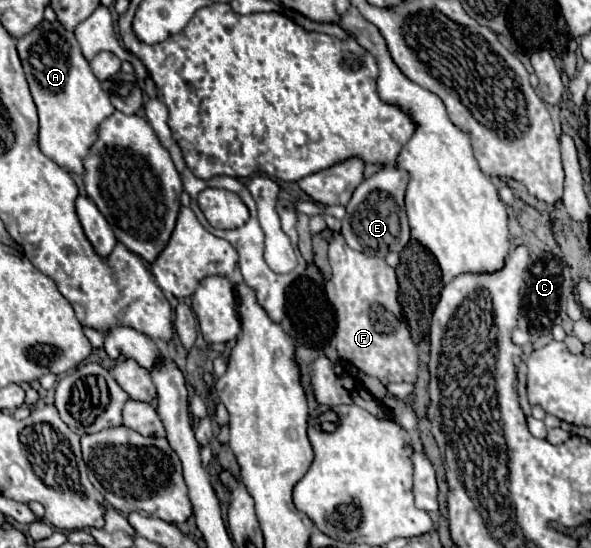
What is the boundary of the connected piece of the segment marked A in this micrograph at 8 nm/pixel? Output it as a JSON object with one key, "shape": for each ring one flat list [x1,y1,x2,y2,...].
{"shape":[[44,21,36,31,20,39,18,55,38,107,42,153,66,171,84,177,82,159,90,153,94,139,98,139,98,127,102,121,116,111,114,105,90,71,88,61,82,57,74,33,62,29,58,21]]}

